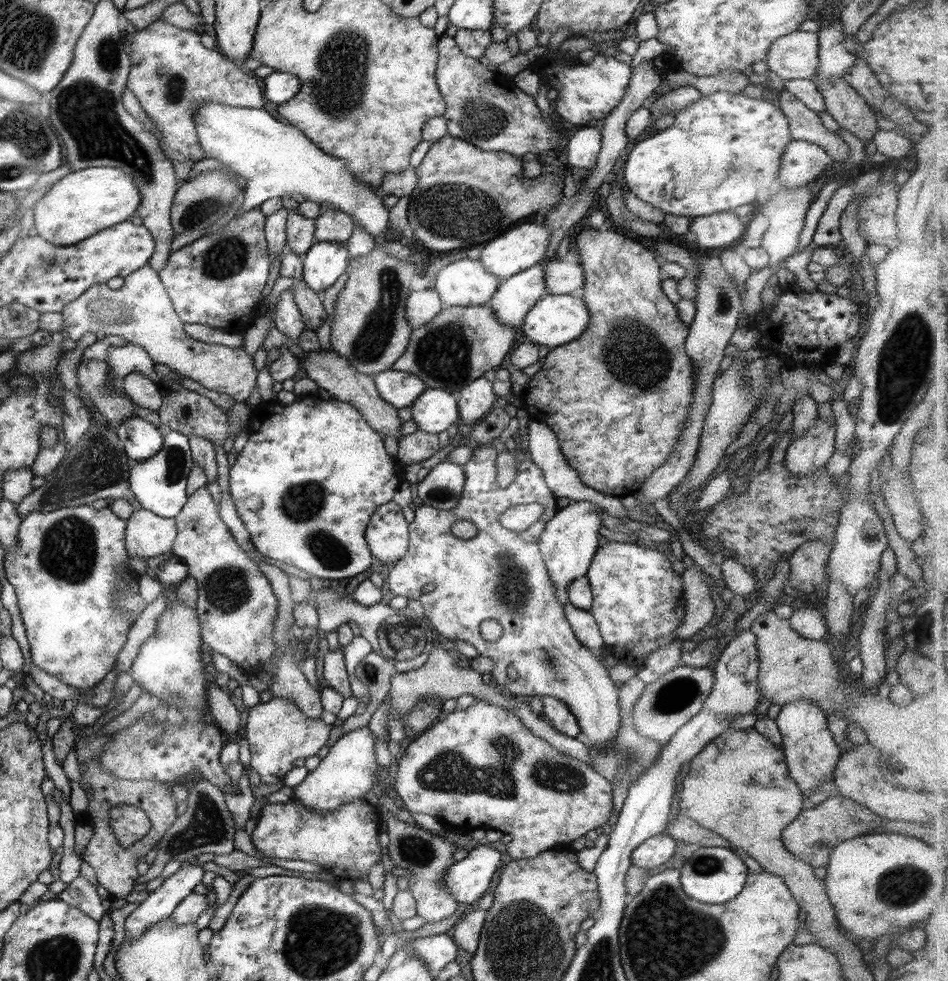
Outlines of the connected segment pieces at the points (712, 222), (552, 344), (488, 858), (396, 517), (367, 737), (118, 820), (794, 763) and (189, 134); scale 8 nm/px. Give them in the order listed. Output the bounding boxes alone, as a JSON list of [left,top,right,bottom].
[[690,211,747,248],[521,294,589,351],[445,845,502,907],[365,500,409,565],[293,725,381,812],[109,804,152,847],[775,699,842,796],[127,18,266,162]]

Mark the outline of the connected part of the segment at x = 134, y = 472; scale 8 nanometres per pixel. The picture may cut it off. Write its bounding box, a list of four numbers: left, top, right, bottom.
[128,430,195,519]

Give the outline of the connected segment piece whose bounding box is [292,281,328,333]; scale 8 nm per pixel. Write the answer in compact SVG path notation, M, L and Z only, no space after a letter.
M299 281L298 284L294 284L292 290L296 304L300 309L305 328L316 333L316 330L318 330L324 322L328 321L328 314L322 303L322 295L308 288L304 281Z

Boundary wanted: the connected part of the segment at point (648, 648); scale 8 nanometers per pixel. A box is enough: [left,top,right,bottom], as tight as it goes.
[586,541,687,668]

